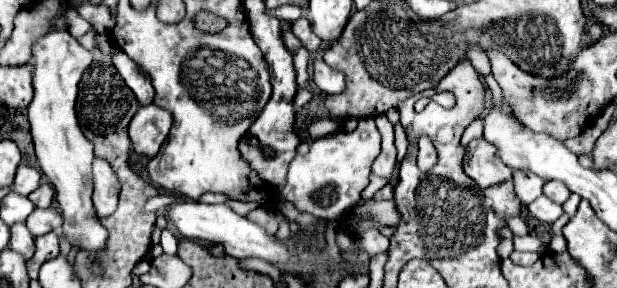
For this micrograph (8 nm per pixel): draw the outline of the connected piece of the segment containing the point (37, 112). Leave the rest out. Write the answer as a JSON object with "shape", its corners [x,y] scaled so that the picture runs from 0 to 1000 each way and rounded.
{"shape":[[[83,104],[53,153],[53,306],[57,333],[47,361],[47,424],[57,500],[57,542],[66,576],[66,597],[76,611],[79,639],[89,653],[89,688],[102,750],[102,826],[125,854],[160,882],[173,854],[173,799],[157,757],[157,736],[147,701],[151,625],[147,625],[147,563],[151,563],[151,500],[138,479],[128,444],[122,347],[128,313],[128,278],[141,229],[147,222],[147,181],[138,174],[109,104]]]}

